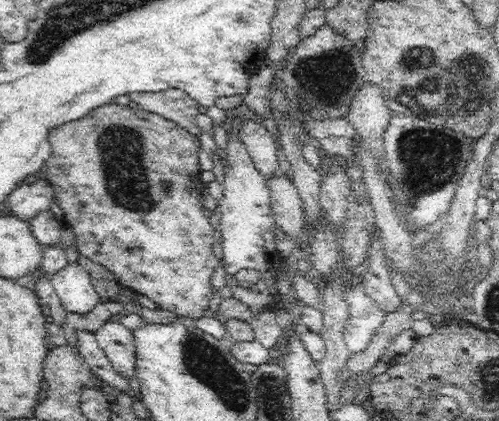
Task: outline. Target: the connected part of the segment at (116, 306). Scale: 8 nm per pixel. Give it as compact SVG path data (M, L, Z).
M122 299L100 302L92 311L84 314L67 312L66 321L62 327L67 337L67 343L77 347L76 330L94 334L108 320L118 319L123 313Z

